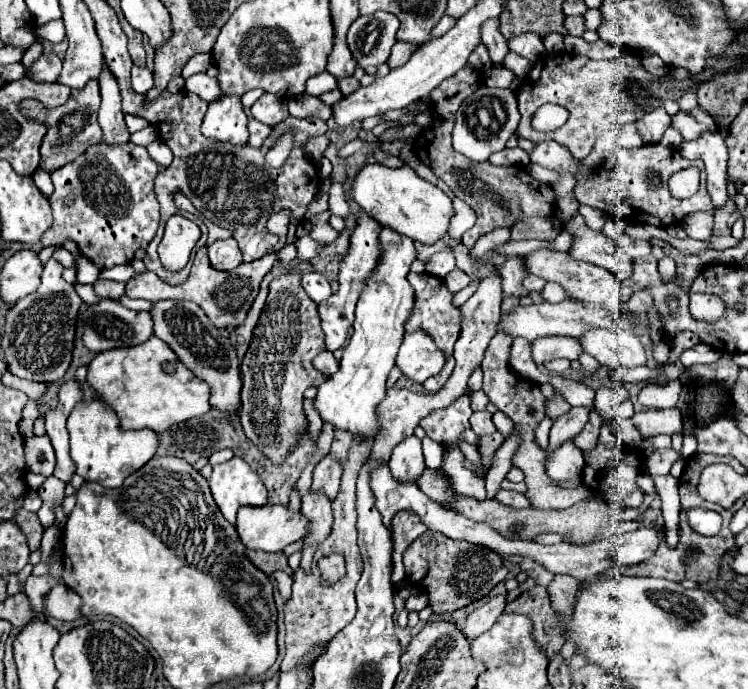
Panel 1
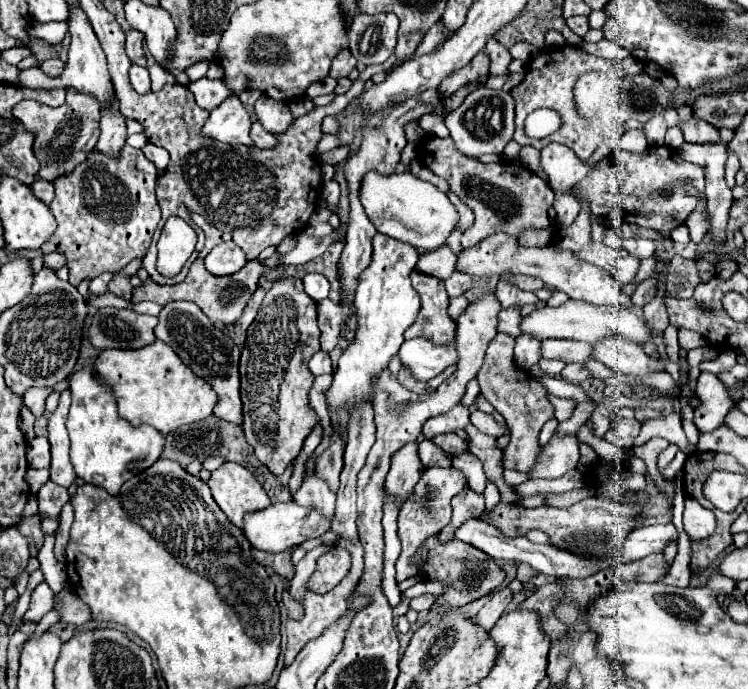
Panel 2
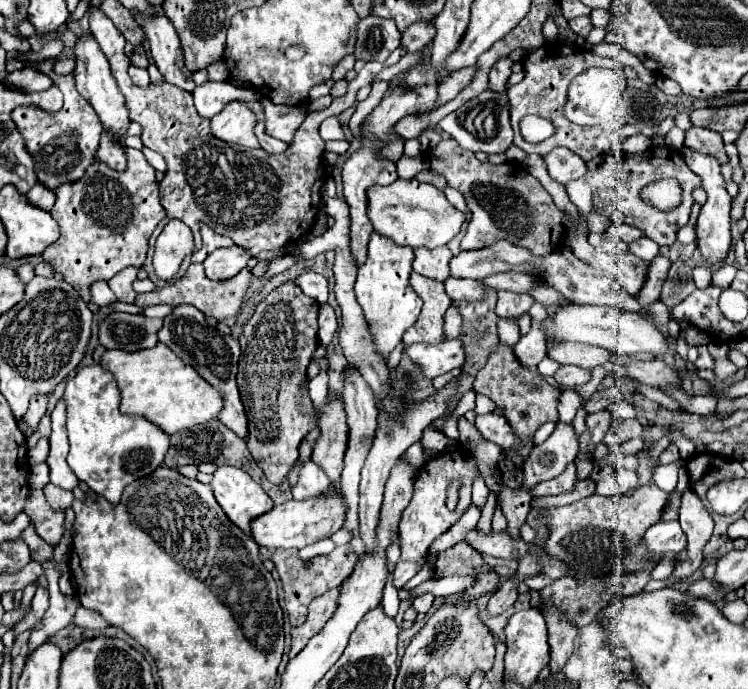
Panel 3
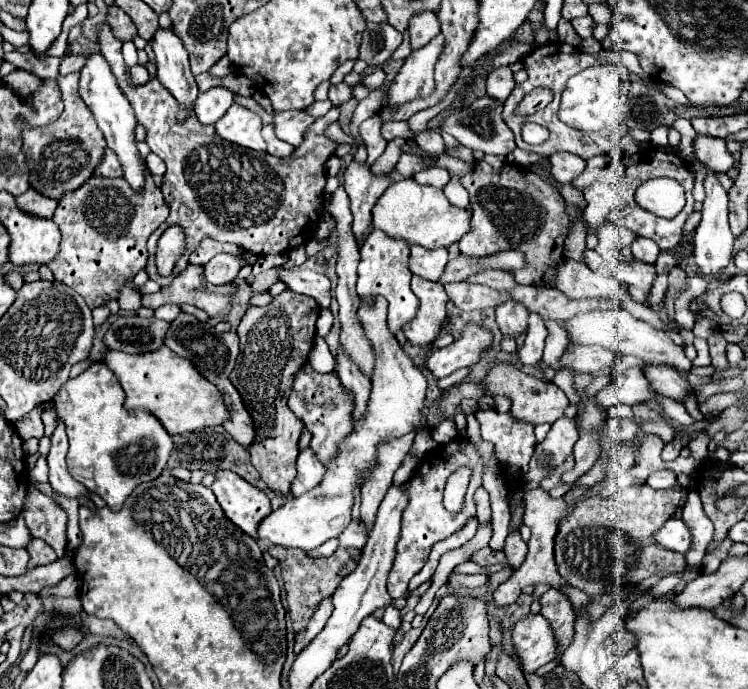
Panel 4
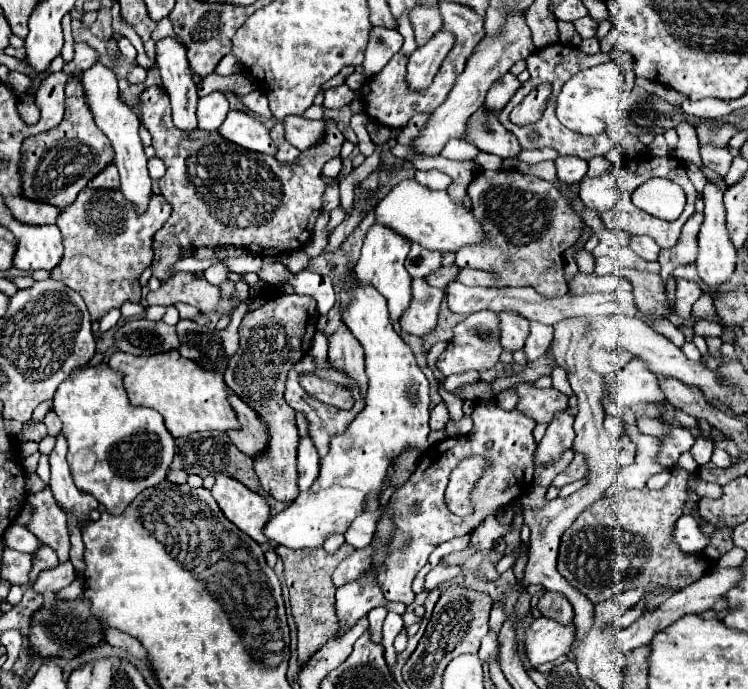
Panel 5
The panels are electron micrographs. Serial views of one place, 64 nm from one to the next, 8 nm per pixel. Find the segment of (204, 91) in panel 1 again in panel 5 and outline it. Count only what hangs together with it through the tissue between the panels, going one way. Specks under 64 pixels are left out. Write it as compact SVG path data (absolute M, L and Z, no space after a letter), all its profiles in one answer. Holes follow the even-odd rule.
M212 92L198 100L198 126L206 132L216 132L228 114L228 100L220 92Z

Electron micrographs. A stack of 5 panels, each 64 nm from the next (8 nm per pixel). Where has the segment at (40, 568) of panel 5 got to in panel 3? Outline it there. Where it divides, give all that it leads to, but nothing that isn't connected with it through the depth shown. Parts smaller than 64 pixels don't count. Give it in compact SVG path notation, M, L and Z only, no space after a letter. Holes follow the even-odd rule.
M28 526L22 534L22 540L28 544L30 548L30 554L32 554L32 560L36 562L46 562L46 560L52 560L54 558L54 548L50 544L46 544L34 530L32 526Z

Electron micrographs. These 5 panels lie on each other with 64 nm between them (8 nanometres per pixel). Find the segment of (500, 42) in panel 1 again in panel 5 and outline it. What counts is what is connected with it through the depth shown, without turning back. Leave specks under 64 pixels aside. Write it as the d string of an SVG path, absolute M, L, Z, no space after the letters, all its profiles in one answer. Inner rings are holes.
M506 74L502 76L490 90L488 90L488 96L486 96L486 102L484 102L484 108L488 108L488 112L492 114L498 114L502 112L504 104L518 92L520 88L520 80L514 76L514 74Z

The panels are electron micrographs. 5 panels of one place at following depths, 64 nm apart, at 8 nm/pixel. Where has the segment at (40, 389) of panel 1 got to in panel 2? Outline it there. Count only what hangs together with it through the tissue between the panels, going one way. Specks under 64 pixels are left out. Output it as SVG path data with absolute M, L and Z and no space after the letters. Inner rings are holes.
M29 388L24 395L24 403L31 410L36 418L43 415L45 411L45 401L52 394L51 388Z

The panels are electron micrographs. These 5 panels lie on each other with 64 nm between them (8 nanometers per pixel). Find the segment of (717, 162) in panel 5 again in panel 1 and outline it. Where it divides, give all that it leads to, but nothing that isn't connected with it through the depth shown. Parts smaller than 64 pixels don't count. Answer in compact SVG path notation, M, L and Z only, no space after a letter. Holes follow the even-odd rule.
M696 108L692 112L678 112L672 118L672 126L680 130L684 140L696 140L696 136L702 136L704 132L716 132L716 122L702 110Z

